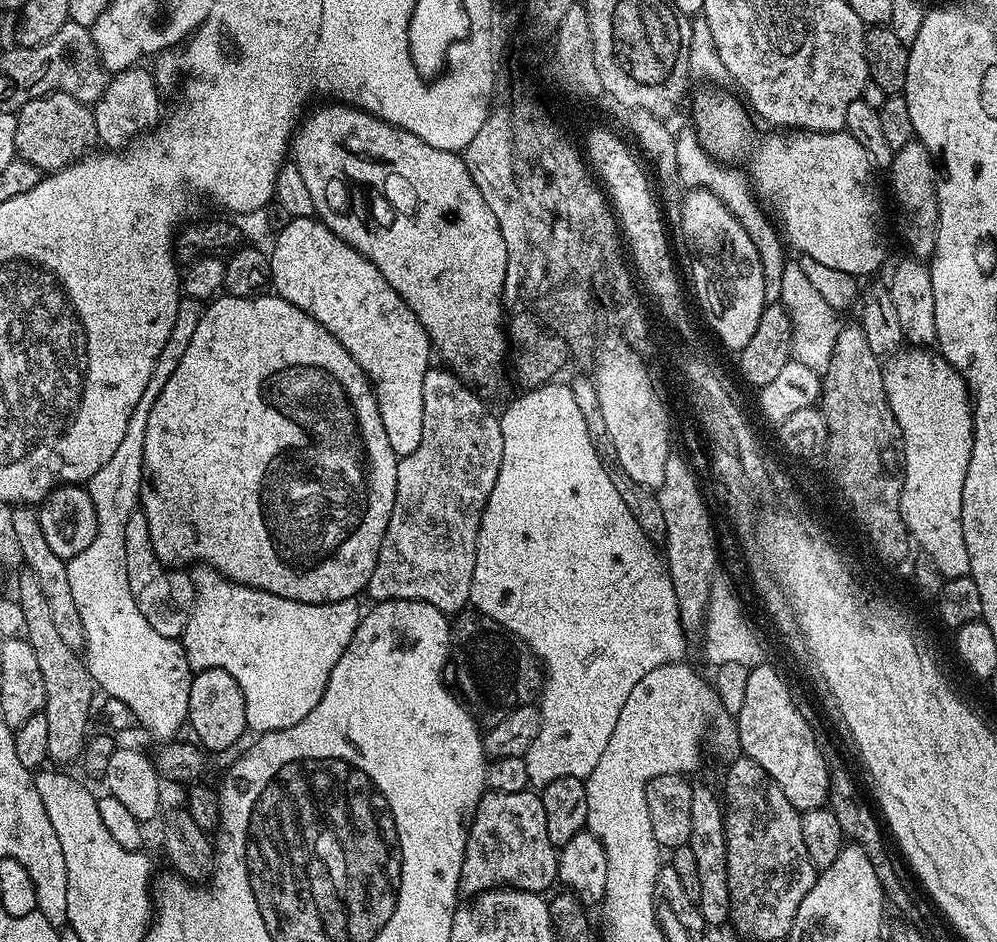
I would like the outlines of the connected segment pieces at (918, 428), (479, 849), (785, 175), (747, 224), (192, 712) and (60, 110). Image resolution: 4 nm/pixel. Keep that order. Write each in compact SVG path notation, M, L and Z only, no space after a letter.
M908 346L887 357L883 365L884 385L902 426L904 435L904 485L900 495L900 513L908 527L908 535L921 544L927 556L945 577L967 576L970 573L970 554L966 554L966 538L962 538L962 482L966 482L966 466L972 453L972 409L974 407L968 384L956 367L939 351L924 346Z
M489 790L480 800L480 809L472 820L472 830L468 833L464 865L460 875L460 891L465 897L479 896L491 888L521 888L524 892L547 893L547 888L557 883L556 866L558 850L546 834L546 810L535 791L506 792Z
M788 130L776 135L780 136L774 137L772 144L762 145L753 154L750 180L755 195L772 203L783 239L789 240L801 257L809 256L848 275L863 278L878 271L888 256L880 229L884 200L866 150L843 130Z
M695 131L679 133L676 136L676 149L678 150L678 180L685 189L706 188L730 210L730 214L738 220L742 230L750 236L750 242L754 242L754 250L759 250L760 244L782 244L781 237L775 228L764 217L760 210L761 205L754 197L753 189L750 187L749 179L736 168L728 168L727 163L721 162L715 155L709 155L707 149L701 144L699 135Z
M202 668L193 675L190 686L190 706L188 707L187 727L192 727L195 739L201 748L212 752L224 752L232 748L244 732L249 731L246 722L246 698L242 694L242 686L226 674L221 668Z
M51 92L48 96L40 96L36 100L19 105L16 112L16 129L14 130L16 155L19 159L38 166L41 173L51 174L62 171L68 165L75 164L77 160L89 155L97 147L97 144L93 109L87 104L70 98L70 94Z

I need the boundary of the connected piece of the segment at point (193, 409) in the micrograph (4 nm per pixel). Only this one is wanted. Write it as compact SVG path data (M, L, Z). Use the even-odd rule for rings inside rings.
M220 294L201 311L198 330L194 330L194 338L190 338L190 347L186 354L182 354L182 362L178 362L174 374L170 374L170 382L162 386L162 394L158 394L154 406L150 406L150 418L146 418L144 479L140 485L139 507L148 523L150 542L163 564L209 564L234 582L278 594L278 598L290 598L294 602L329 604L351 600L367 589L370 574L374 574L374 562L378 562L378 550L394 506L397 459L394 450L390 450L390 441L386 439L382 414L378 414L376 393L368 383L368 375L360 369L358 362L354 362L354 358L350 358L334 334L298 310L298 306L275 294Z

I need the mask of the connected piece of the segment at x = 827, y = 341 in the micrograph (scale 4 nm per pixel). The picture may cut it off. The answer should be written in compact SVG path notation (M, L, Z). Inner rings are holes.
M785 263L780 279L780 299L784 311L788 313L788 321L792 323L792 355L798 362L806 362L810 370L823 373L830 362L830 350L834 350L834 338L838 338L842 320L838 312L829 306L814 290L810 280L806 278L799 263Z

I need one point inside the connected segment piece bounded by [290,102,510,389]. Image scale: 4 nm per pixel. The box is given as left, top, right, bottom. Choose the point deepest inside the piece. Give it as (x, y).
(412, 210)

